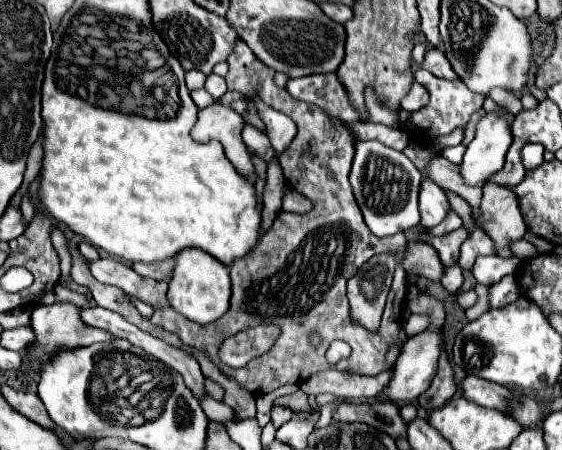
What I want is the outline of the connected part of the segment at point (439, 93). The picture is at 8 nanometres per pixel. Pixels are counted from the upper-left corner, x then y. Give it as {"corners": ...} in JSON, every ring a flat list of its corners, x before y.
{"corners":[[419,68,415,73,415,80,427,88,430,100,429,104,417,112,411,114,411,136,415,140,427,140,427,142,433,142,435,138,439,136,445,136,445,134,451,134,457,126,463,126,469,122,469,116,479,110,483,106,483,100,485,96,479,96,475,92,471,92,461,80,443,80,443,78,437,78,437,76,431,76,431,72]]}

